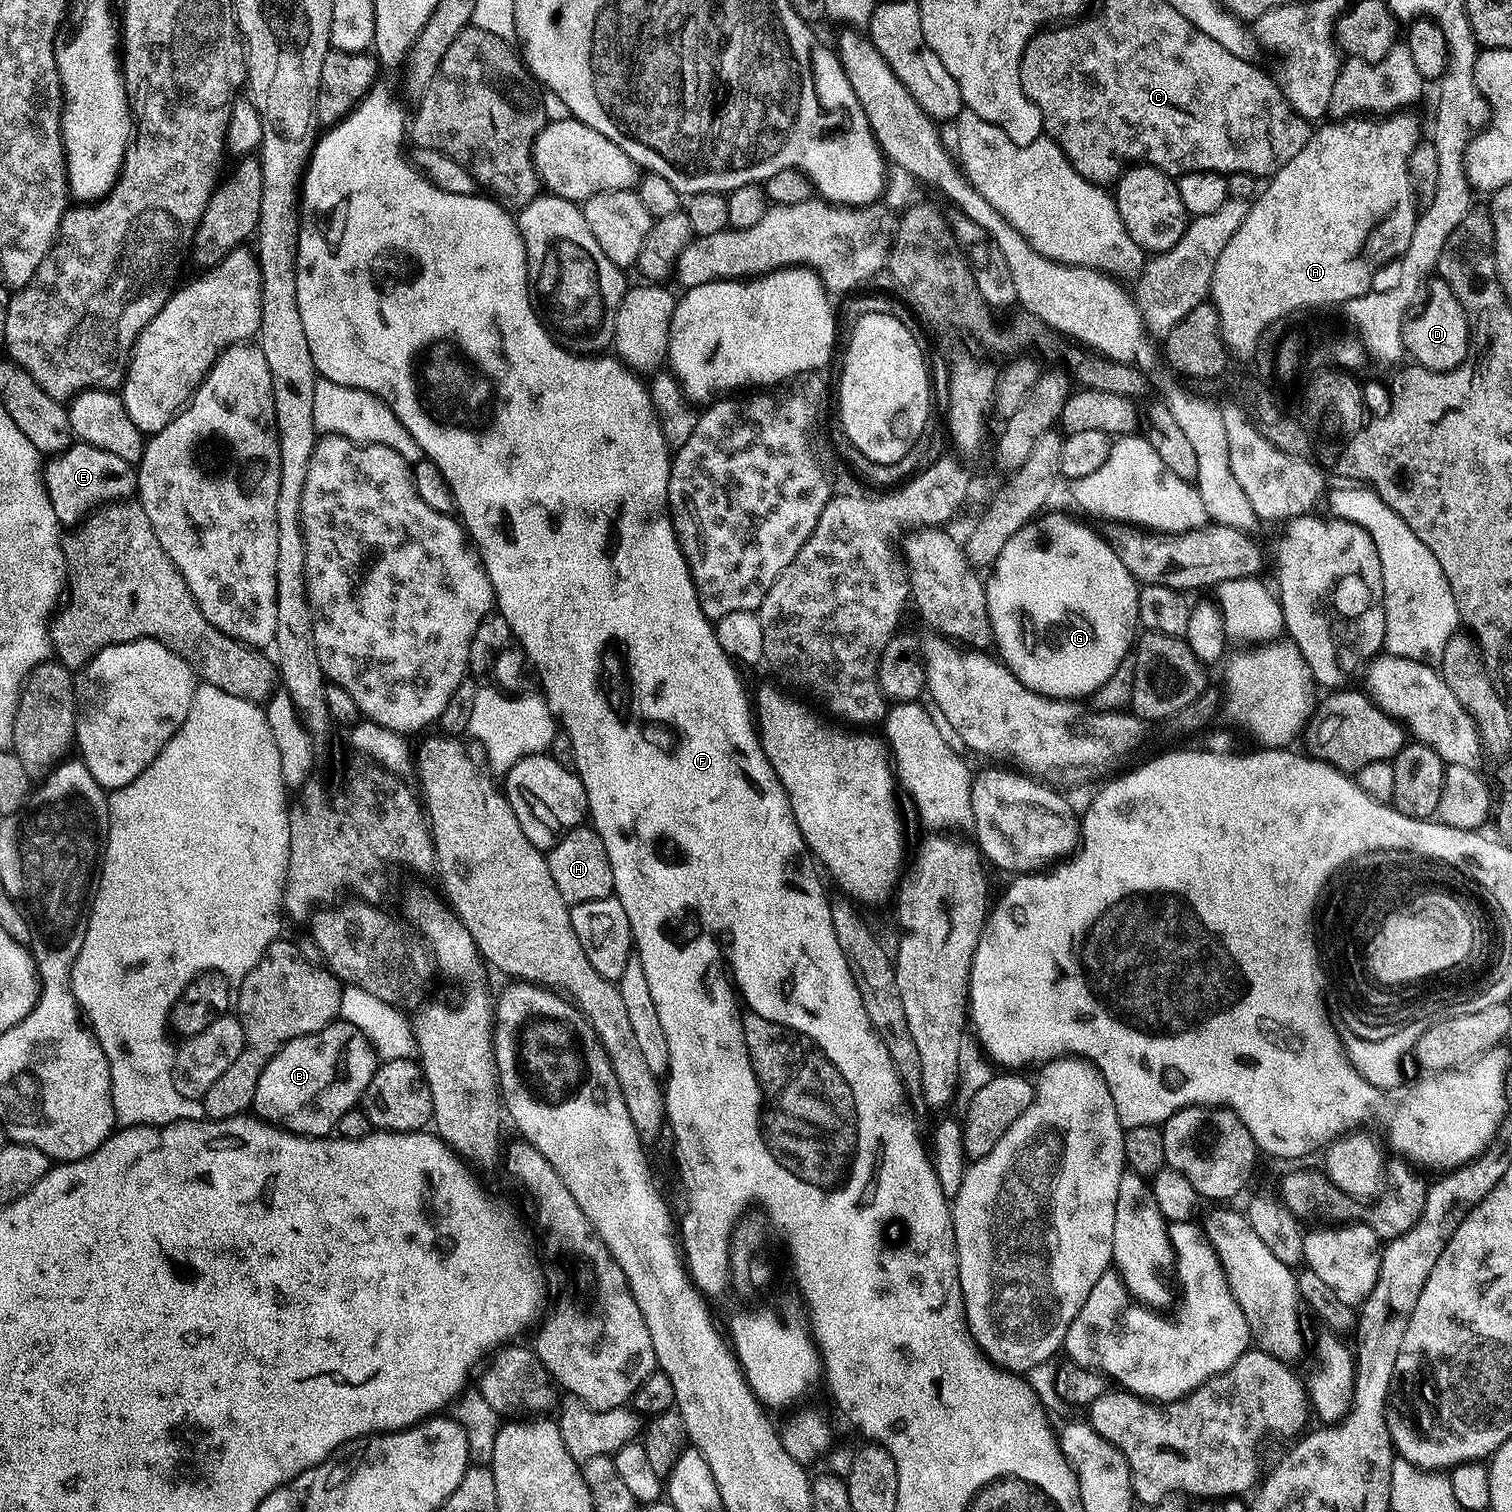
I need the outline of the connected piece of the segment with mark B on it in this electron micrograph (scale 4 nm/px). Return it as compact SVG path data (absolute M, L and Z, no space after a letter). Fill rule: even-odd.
M337 1019L320 1032L299 1036L283 1044L258 1078L251 1111L265 1124L275 1124L277 1128L294 1136L327 1137L337 1127L339 1119L361 1103L366 1086L370 1086L370 1078L377 1067L377 1054L362 1030L344 1019Z

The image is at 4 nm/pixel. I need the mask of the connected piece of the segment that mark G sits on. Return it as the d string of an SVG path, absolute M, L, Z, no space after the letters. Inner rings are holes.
M1045 511L1022 526L1017 533L1013 534L1008 544L1003 546L995 560L994 567L990 572L992 577L987 577L986 580L986 602L988 603L988 613L992 615L992 635L995 647L1000 647L1001 654L999 653L999 655L1002 657L1003 663L1030 690L1043 696L1052 696L1056 700L1088 698L1104 685L1106 678L1110 678L1110 674L1114 674L1114 670L1118 670L1118 664L1133 651L1138 639L1136 628L1141 627L1138 614L1141 585L1130 574L1130 570L1126 570L1126 566L1122 566L1122 558L1118 558L1111 543L1101 533L1100 537L1094 529L1087 528L1082 521L1075 520L1074 517L1067 516L1064 512L1052 511Z

